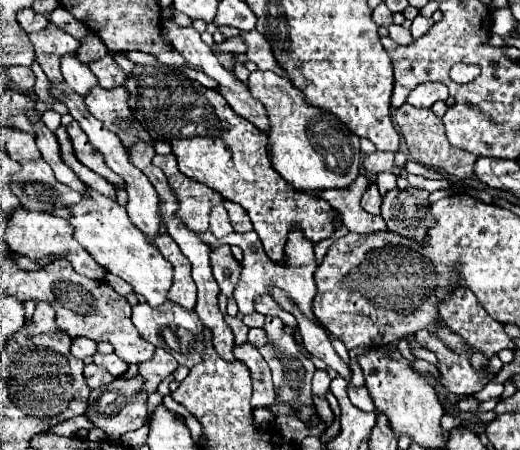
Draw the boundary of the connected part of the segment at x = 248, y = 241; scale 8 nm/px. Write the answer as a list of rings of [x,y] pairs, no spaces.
[[[294,228],[290,234],[288,234],[288,240],[286,240],[286,246],[284,246],[284,264],[288,266],[282,266],[282,264],[274,264],[264,248],[262,248],[262,242],[258,238],[258,234],[252,230],[252,232],[244,232],[244,234],[238,234],[238,232],[232,232],[228,234],[226,238],[217,240],[217,238],[208,230],[204,233],[197,235],[206,243],[210,248],[217,248],[220,245],[228,244],[230,246],[240,246],[242,252],[244,252],[244,260],[240,262],[242,264],[242,280],[238,282],[236,290],[234,290],[234,300],[240,308],[242,314],[252,314],[254,312],[254,298],[260,296],[260,294],[268,294],[268,286],[278,286],[280,290],[284,290],[292,302],[296,302],[296,306],[308,316],[314,320],[314,314],[312,314],[312,300],[316,296],[316,284],[314,284],[314,270],[316,270],[316,258],[314,258],[314,244],[298,230]]]

